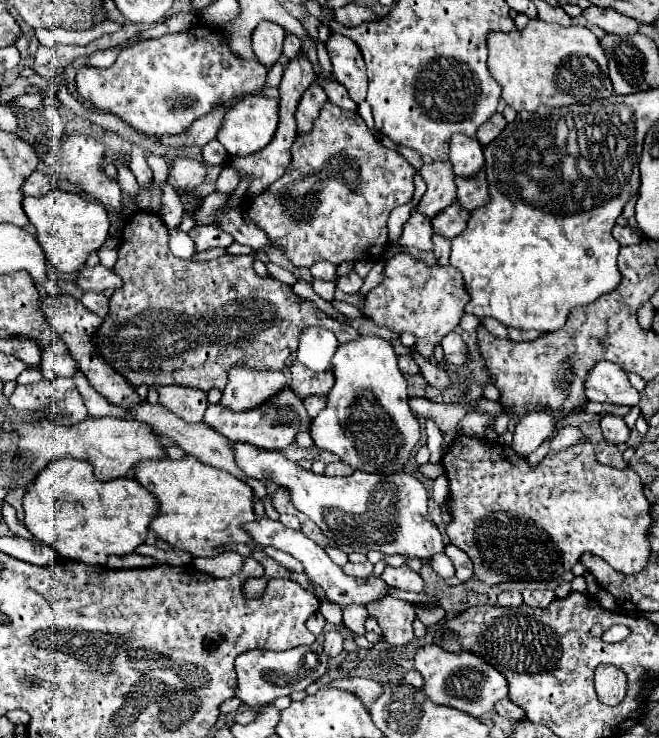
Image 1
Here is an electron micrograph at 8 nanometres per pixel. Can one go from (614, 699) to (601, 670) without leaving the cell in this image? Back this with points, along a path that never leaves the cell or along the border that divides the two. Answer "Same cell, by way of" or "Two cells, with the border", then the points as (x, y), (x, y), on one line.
Same cell, by way of (613, 699)

